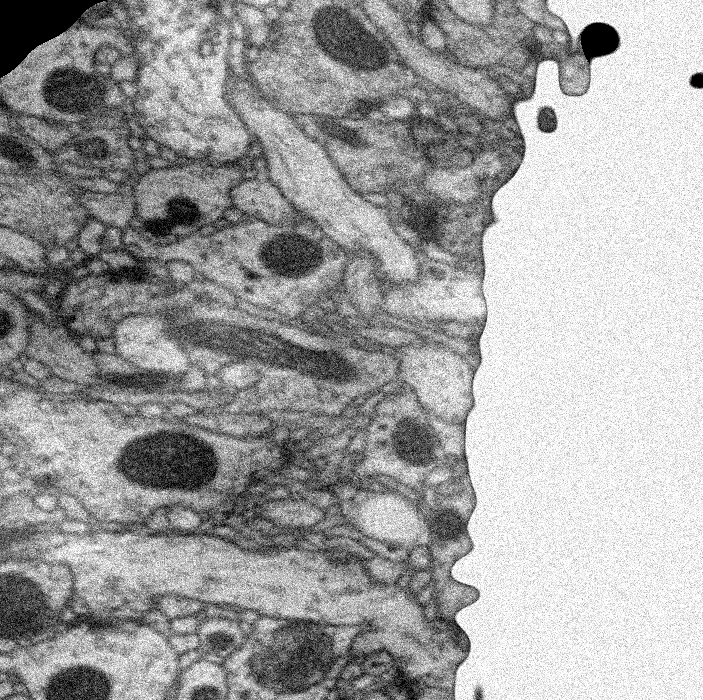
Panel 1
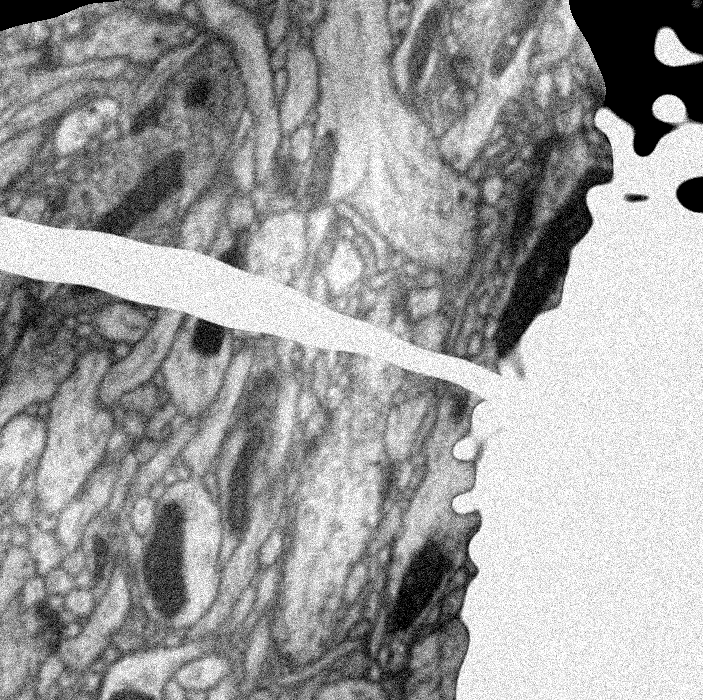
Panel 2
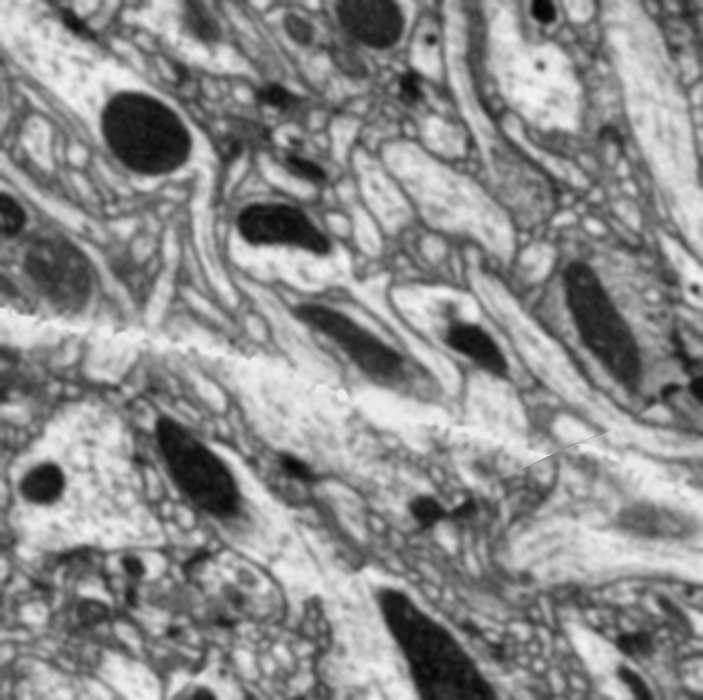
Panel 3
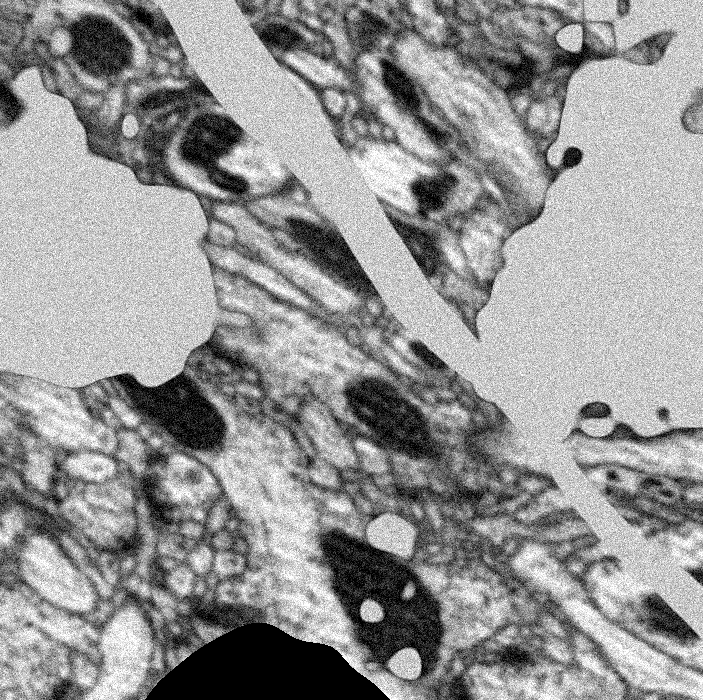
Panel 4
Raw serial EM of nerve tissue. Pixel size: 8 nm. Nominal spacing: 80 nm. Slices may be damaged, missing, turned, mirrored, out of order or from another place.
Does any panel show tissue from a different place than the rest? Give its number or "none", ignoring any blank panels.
none

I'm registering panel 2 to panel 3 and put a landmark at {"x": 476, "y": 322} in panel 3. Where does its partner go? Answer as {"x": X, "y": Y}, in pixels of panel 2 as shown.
{"x": 185, "y": 351}

